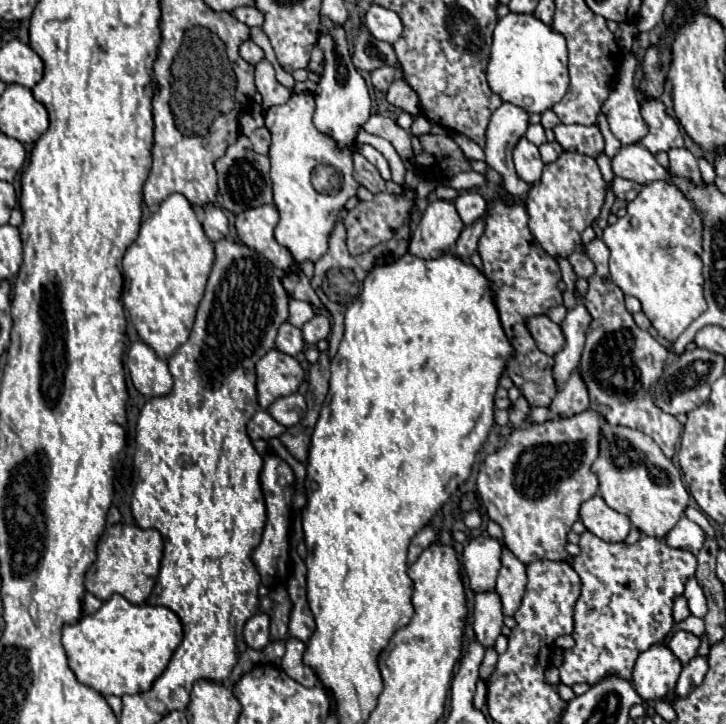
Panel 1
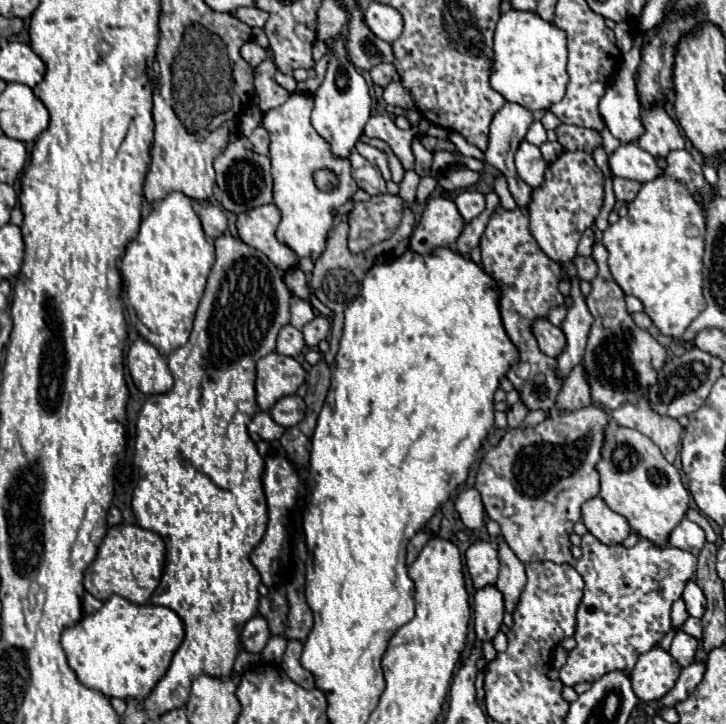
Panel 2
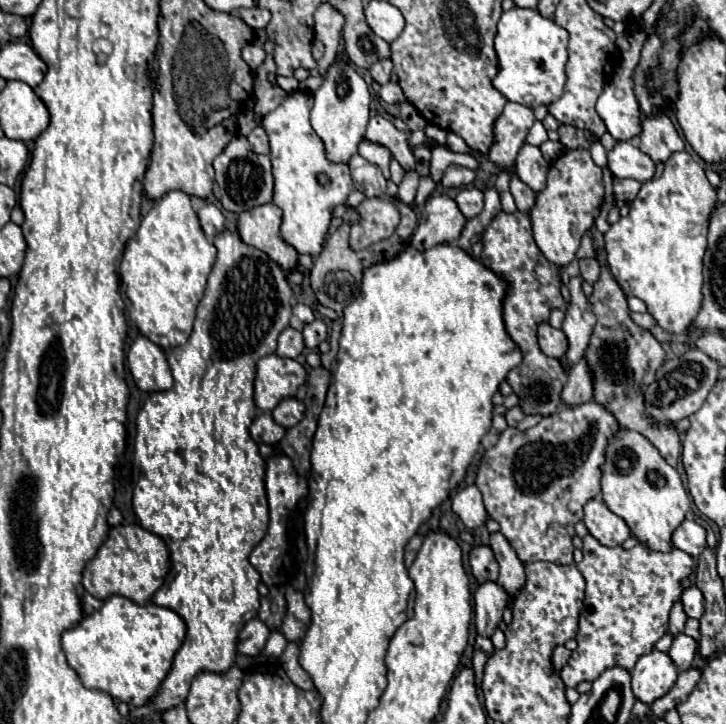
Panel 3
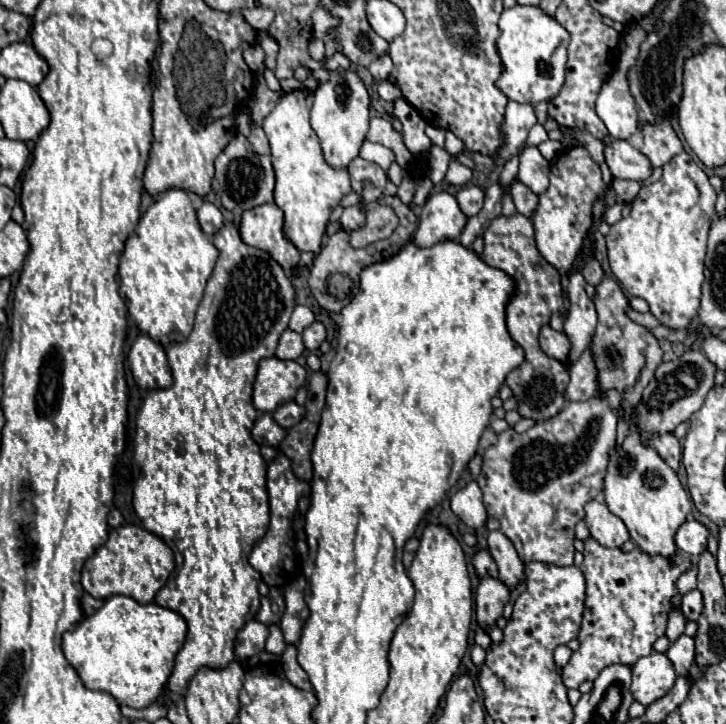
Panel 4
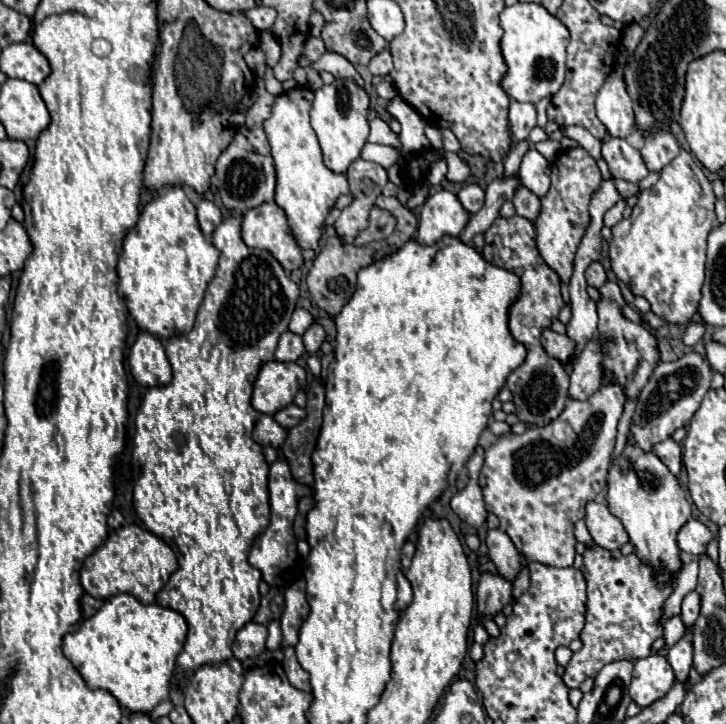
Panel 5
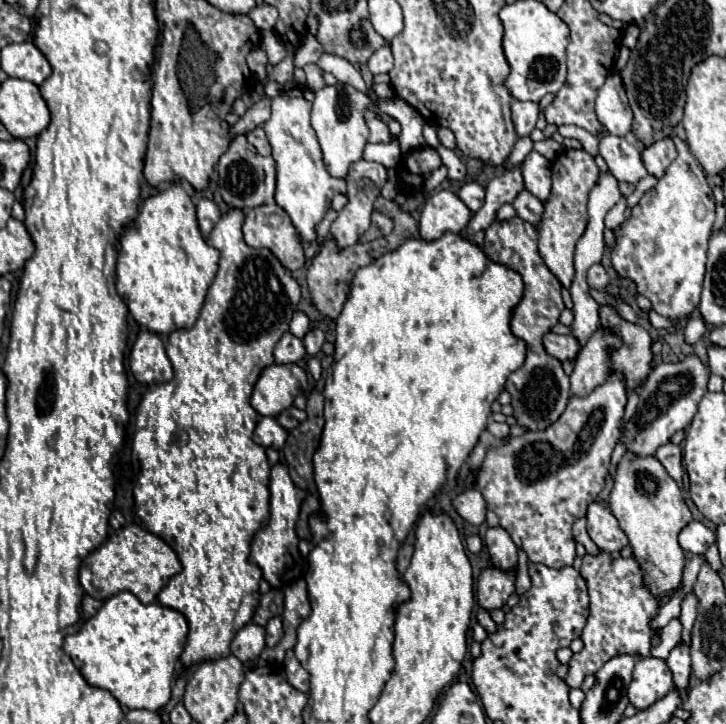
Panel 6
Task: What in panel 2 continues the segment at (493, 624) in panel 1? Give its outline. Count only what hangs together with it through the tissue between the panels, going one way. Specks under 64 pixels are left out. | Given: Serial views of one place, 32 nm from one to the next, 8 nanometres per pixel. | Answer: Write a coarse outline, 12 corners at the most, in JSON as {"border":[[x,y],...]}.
{"border":[[496,586],[474,596],[474,630],[492,642],[502,626],[504,598]]}

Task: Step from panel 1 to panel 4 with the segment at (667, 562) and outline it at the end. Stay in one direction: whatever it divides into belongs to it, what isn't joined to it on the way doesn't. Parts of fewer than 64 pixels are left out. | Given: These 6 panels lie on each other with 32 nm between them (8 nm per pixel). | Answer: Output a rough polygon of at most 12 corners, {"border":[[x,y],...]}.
{"border":[[584,542],[566,688],[634,666],[666,632],[682,552]]}

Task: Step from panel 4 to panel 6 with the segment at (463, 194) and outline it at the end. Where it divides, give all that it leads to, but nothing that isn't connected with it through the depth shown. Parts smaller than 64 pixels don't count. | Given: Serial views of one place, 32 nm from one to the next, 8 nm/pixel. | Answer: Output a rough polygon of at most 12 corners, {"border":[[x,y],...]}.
{"border":[[466,182],[458,198],[470,212],[484,204],[484,188],[478,182]]}

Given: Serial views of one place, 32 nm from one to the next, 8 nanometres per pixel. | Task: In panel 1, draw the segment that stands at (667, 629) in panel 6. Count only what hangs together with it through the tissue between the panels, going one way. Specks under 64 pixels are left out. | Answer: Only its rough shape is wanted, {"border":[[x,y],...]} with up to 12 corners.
{"border":[[678,596],[674,602],[674,620],[690,616],[688,600]]}

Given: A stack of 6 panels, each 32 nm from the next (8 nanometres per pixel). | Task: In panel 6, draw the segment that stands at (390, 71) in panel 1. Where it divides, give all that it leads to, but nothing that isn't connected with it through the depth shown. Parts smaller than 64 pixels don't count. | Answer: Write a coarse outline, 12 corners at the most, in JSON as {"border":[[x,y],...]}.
{"border":[[382,46],[368,60],[372,74],[392,70],[390,46]]}

